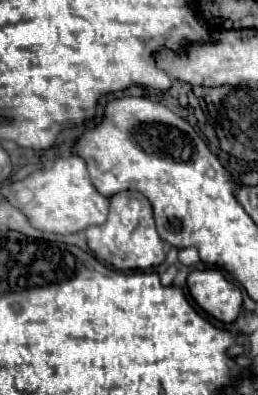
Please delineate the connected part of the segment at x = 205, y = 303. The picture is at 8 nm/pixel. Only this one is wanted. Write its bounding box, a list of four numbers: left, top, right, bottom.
[187,269,241,323]

